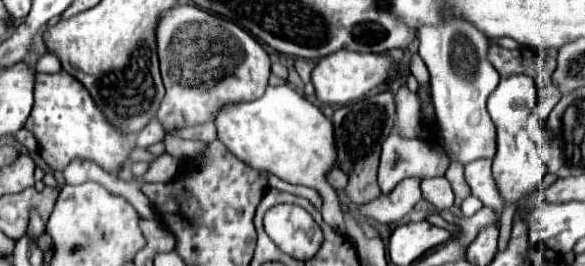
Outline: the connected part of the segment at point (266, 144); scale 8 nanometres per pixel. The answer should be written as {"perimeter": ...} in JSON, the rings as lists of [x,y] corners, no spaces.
{"perimeter":[[[269,85],[265,95],[255,101],[221,105],[213,117],[213,123],[217,127],[217,139],[249,167],[271,171],[287,183],[315,187],[323,197],[323,221],[333,231],[347,237],[337,193],[325,181],[325,173],[335,165],[333,125],[319,107],[315,107],[289,85]]]}

